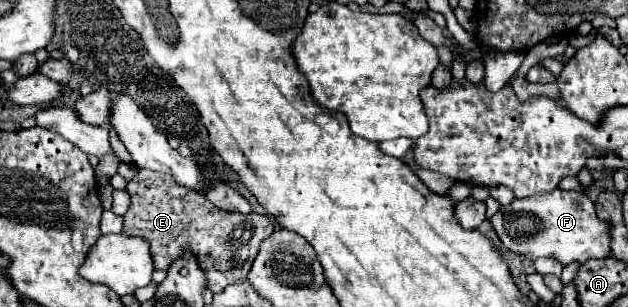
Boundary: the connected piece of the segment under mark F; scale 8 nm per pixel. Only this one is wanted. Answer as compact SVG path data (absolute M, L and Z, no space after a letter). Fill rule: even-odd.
M556 188L540 196L514 200L508 206L500 206L490 222L508 250L530 260L540 256L554 256L560 264L568 266L576 260L586 262L590 258L610 256L610 224L596 216L594 202L578 190L566 192Z

